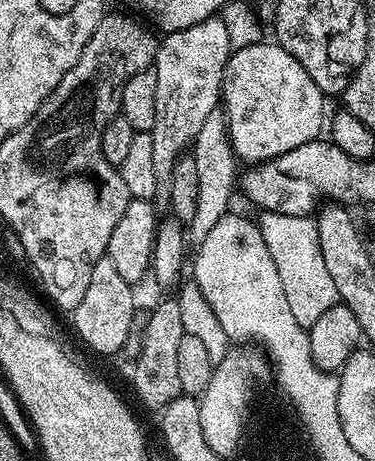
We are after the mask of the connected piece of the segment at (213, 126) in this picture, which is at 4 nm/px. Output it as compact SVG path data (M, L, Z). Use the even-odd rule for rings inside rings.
M217 109L209 113L205 125L197 133L193 144L193 154L197 161L197 207L190 223L186 224L185 235L192 244L198 245L210 227L223 215L228 214L231 203L231 194L237 191L237 160L235 150L231 147L231 138L227 128L227 116Z

